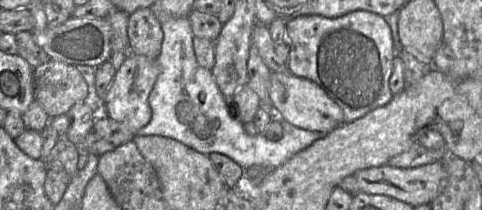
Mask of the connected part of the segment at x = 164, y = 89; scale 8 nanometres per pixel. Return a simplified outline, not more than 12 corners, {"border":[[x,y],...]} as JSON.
{"border":[[189,16],[162,23],[152,117],[172,138],[244,170],[275,169],[327,135],[282,119],[248,135],[197,62]]}

